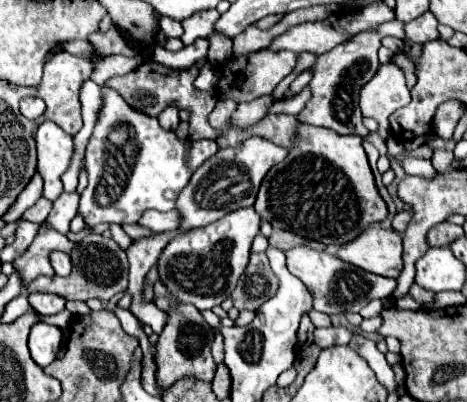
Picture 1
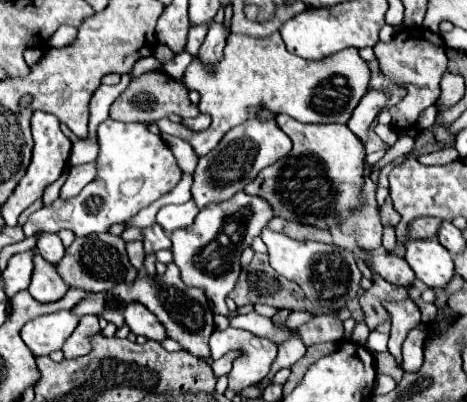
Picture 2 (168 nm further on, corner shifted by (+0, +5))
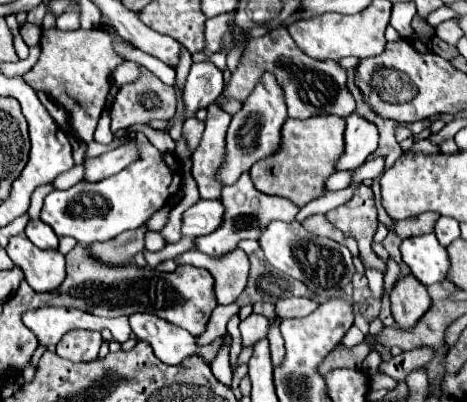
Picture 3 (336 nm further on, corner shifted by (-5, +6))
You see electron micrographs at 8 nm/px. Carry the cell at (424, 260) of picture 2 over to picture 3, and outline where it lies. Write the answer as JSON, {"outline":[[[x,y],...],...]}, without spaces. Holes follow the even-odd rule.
{"outline":[[[435,233],[405,239],[401,243],[401,257],[411,269],[411,275],[423,285],[443,281],[449,271],[447,249],[439,245]]]}

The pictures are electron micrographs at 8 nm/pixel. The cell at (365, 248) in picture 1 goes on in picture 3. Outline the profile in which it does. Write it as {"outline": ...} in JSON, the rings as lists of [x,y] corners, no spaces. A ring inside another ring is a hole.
{"outline":[[[413,275],[399,279],[391,291],[391,311],[395,325],[403,331],[413,329],[431,305],[431,297],[425,285],[417,283]]]}

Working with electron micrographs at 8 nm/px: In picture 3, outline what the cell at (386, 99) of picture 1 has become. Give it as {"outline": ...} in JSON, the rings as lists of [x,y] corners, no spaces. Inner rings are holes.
{"outline":[[[349,115],[345,119],[345,149],[335,161],[335,171],[349,171],[361,167],[371,153],[377,149],[377,127],[359,115]]]}

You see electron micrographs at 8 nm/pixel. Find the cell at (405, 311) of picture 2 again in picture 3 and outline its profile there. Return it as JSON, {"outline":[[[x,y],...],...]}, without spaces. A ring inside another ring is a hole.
{"outline":[[[363,263],[363,267],[365,267],[365,277],[369,279],[369,287],[371,287],[373,295],[377,299],[381,299],[383,297],[383,273],[379,269],[373,269],[373,267],[365,265],[365,263]]]}

